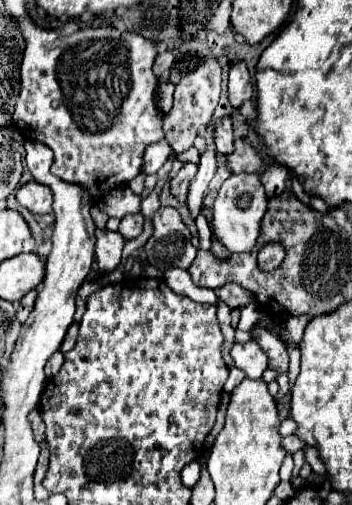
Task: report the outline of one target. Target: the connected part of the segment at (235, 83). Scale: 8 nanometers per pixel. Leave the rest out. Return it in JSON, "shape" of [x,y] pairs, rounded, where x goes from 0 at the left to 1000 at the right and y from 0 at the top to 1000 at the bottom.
{"shape":[[[673,125],[651,141],[651,204],[679,212],[690,200],[719,192],[719,164],[707,156],[707,141],[696,125]]]}

